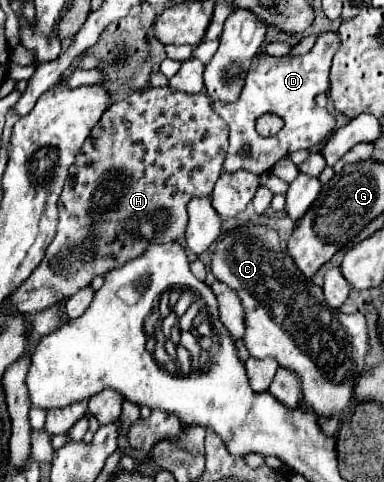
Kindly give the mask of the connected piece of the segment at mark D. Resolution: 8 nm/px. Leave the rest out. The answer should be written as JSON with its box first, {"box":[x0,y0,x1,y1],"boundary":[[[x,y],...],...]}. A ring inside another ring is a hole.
{"box":[213,32,339,174],"boundary":[[[327,32],[319,36],[315,46],[301,56],[253,56],[251,70],[245,78],[245,86],[239,102],[235,104],[213,104],[215,112],[229,126],[229,152],[223,168],[227,172],[251,170],[253,174],[263,174],[275,166],[277,160],[287,158],[291,152],[309,150],[325,142],[337,128],[337,120],[323,108],[315,104],[315,96],[327,92],[329,88],[329,68],[335,52],[339,50],[339,34]],[[265,114],[277,114],[283,118],[285,126],[279,134],[271,138],[261,138],[255,130],[255,120]]]}

